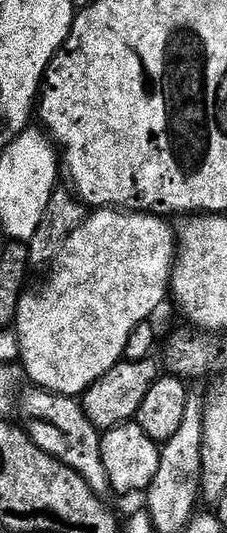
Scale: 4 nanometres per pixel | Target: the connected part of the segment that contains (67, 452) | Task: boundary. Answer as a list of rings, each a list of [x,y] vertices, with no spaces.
[[[31,388],[28,394],[26,391],[22,395],[21,414],[22,410],[22,429],[27,431],[27,435],[37,444],[37,448],[41,448],[73,472],[80,474],[96,494],[103,496],[106,495],[105,492],[108,493],[107,473],[99,452],[100,431],[88,420],[82,405],[74,397]]]

